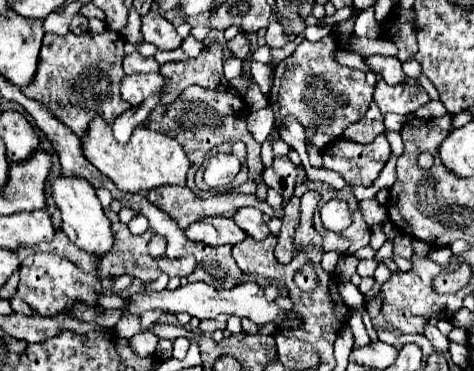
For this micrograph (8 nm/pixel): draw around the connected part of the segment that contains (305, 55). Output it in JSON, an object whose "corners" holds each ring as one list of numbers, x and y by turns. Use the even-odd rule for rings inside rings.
{"corners":[[335,33,325,35,317,43,311,43,307,39,301,41,297,45,297,49,293,51,293,55,289,55,279,67,275,67,273,89,269,93,269,101,271,101,271,107,277,115,277,119,293,115,299,119,299,123,303,127,307,127,311,121,319,121,323,117,333,119,331,125,321,125,313,133,313,145,319,149,323,149,325,145,329,145,331,141,341,137,341,133,345,131,347,125,359,121,367,113,371,99,373,99,373,87,369,87,365,83,365,73,359,69,339,65,333,59,335,49,337,49],[339,95,349,97,347,107,339,107,339,103,337,103]]}

